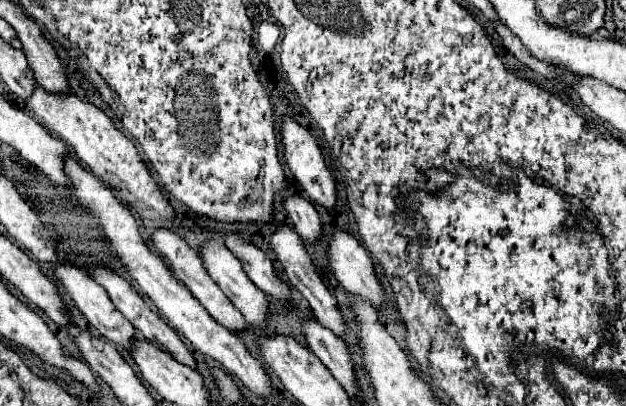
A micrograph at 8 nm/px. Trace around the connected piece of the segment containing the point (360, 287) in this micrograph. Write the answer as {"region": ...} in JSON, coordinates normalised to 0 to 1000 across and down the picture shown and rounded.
{"region":[[[538,567],[526,586],[526,665],[542,690],[554,719],[567,719],[580,734],[589,734],[605,764],[612,744],[612,709],[599,685],[596,645],[570,586],[561,571]]]}

